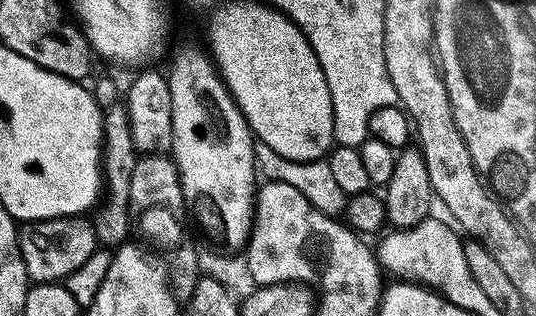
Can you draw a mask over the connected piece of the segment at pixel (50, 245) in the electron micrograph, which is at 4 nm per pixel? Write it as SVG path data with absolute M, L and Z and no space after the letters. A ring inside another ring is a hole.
M77 216L74 218L55 218L54 220L46 220L45 222L29 222L20 226L20 247L22 248L22 260L26 260L26 272L28 277L36 284L64 284L67 283L70 276L74 276L74 272L78 272L78 268L82 268L82 264L86 264L86 260L90 260L90 256L94 256L98 249L98 239L96 236L95 225L87 217Z

